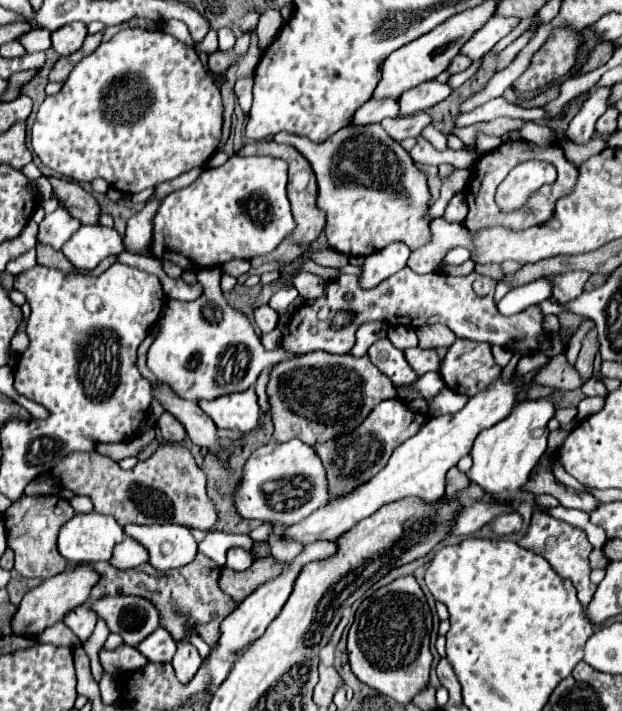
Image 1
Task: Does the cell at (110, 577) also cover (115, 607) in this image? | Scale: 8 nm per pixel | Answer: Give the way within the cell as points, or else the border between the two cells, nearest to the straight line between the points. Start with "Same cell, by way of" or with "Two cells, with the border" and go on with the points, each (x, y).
Two cells, with the border (91, 602), (104, 597), (115, 597), (118, 595), (146, 598), (159, 611), (160, 627)

